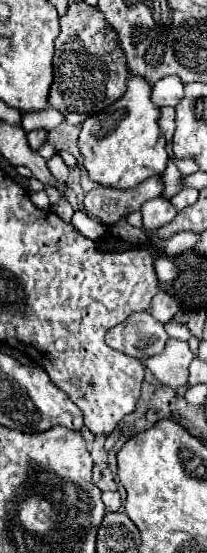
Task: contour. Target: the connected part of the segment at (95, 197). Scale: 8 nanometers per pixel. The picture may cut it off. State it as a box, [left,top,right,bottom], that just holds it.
[83,174,165,224]

